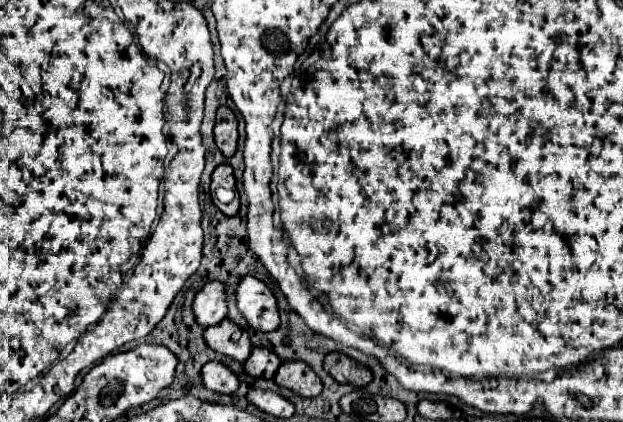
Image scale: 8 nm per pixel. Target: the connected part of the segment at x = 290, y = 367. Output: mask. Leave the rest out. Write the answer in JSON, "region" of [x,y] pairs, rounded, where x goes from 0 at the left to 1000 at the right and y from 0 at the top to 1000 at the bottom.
{"region":[[[467,853],[467,858],[454,858],[441,886],[441,905],[454,919],[464,919],[483,938],[512,938],[518,924],[515,896],[502,882],[502,872],[496,872],[496,863],[483,858],[483,853]]]}

